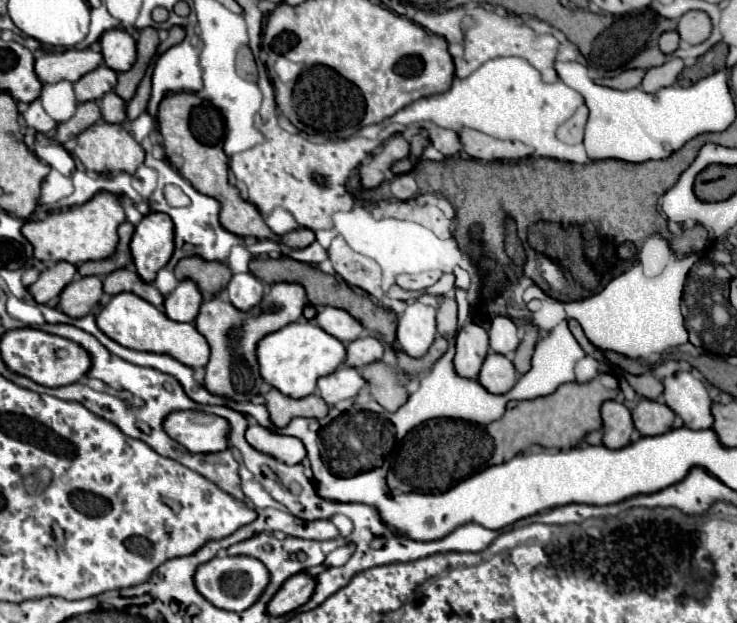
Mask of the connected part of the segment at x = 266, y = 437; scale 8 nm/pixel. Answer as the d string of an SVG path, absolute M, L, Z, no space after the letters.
M249 419L249 429L247 429L245 437L255 449L259 449L261 453L273 455L275 459L279 459L287 465L301 463L307 455L301 439L289 437L289 435L279 435L267 427L261 427L255 419Z

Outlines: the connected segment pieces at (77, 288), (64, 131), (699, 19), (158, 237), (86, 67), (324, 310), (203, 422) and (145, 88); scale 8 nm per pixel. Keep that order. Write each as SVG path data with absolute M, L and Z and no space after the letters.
M77 277L59 295L59 309L69 317L85 317L103 295L101 277Z
M97 101L81 103L81 105L77 107L77 113L75 113L67 123L59 123L59 125L57 125L55 141L67 143L69 139L77 137L83 129L87 129L87 127L93 125L93 123L97 123L99 119L101 119L101 109L99 109Z
M687 11L677 25L677 31L683 41L697 45L709 39L711 35L711 19L705 11Z
M149 213L135 225L131 255L139 277L151 283L173 255L173 221L165 213Z
M67 49L61 53L43 53L35 61L35 73L43 83L55 83L67 79L75 83L85 73L103 63L103 55L93 49Z
M319 307L315 323L321 329L327 329L327 333L331 333L333 337L339 337L339 341L343 343L359 339L365 329L351 313L337 307Z
M173 411L163 423L167 435L191 453L217 453L229 445L229 421L201 411Z
M151 71L145 73L143 81L139 83L139 89L135 93L135 97L127 103L127 117L133 121L137 119L141 113L147 111L147 103L149 103L149 97L151 97Z

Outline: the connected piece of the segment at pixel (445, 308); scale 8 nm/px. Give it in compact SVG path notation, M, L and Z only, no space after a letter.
M443 297L439 303L437 331L447 339L451 339L457 331L457 301L453 297Z

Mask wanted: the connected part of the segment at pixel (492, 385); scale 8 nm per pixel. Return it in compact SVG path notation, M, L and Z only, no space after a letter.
M489 353L477 379L491 393L507 393L507 389L515 385L517 373L509 357L499 353Z

